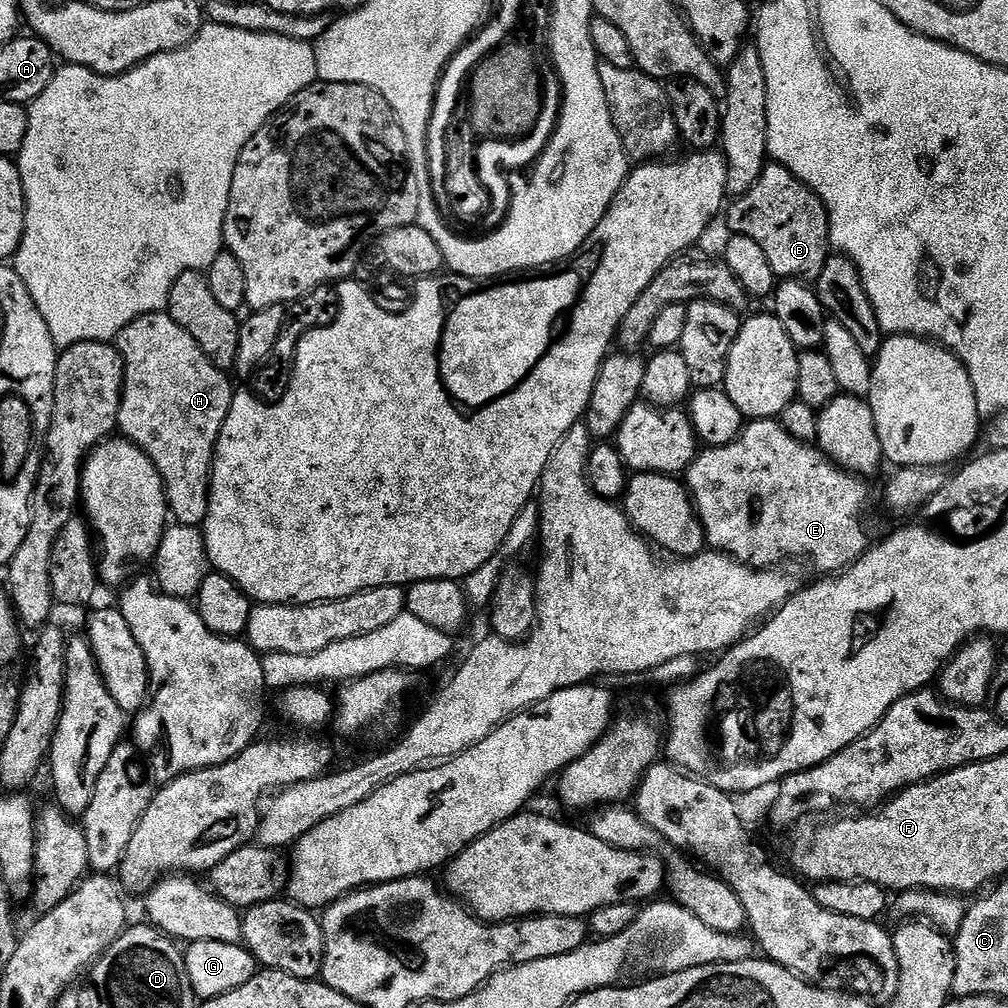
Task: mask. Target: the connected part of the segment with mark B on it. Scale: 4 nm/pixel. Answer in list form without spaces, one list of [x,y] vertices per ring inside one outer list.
[[[765,163],[762,174],[746,194],[735,197],[727,205],[728,232],[734,236],[751,238],[766,253],[766,259],[781,280],[815,282],[822,274],[830,255],[828,211],[823,202],[786,166]]]

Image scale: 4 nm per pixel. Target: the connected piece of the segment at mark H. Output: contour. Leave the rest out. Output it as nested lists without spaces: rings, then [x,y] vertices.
[[[167,311],[134,318],[134,322],[130,322],[130,326],[126,326],[126,330],[122,330],[116,335],[114,343],[116,349],[120,351],[120,357],[124,359],[124,389],[118,410],[119,435],[130,441],[131,444],[139,446],[158,470],[164,483],[164,493],[168,499],[171,519],[177,524],[200,528],[208,513],[208,482],[212,478],[212,459],[216,453],[216,443],[220,437],[222,426],[226,422],[226,414],[230,414],[230,402],[234,395],[234,387],[232,388],[231,382],[228,381],[229,373],[225,369],[219,368],[217,364],[213,364],[212,359],[202,350],[202,346],[198,346],[198,342],[194,342],[194,338],[190,338],[190,334],[186,334],[186,330],[182,330],[182,326],[178,326],[178,322],[174,322],[174,318],[170,318]]]

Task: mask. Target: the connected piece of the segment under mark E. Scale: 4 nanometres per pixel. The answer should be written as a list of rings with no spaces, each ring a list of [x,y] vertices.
[[[779,419],[745,423],[740,437],[721,448],[697,451],[686,473],[686,487],[704,527],[709,549],[731,556],[750,568],[771,569],[783,556],[809,560],[820,574],[839,574],[870,547],[864,529],[868,488],[863,479],[838,467],[819,447],[792,437]]]

